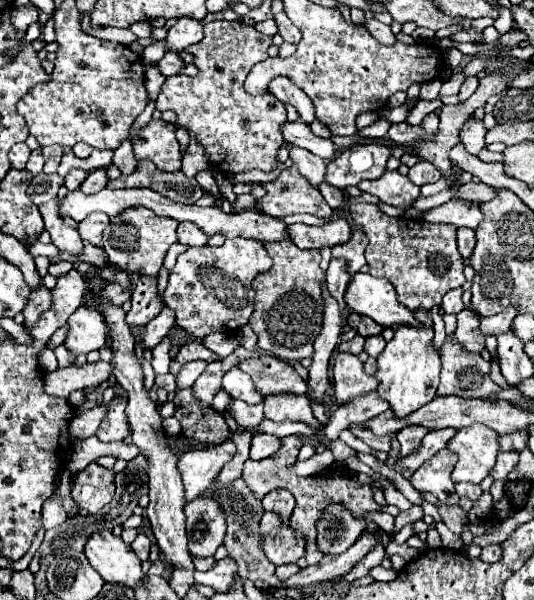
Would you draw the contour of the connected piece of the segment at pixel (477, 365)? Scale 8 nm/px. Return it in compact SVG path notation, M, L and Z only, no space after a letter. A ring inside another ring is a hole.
M454 334L446 336L442 348L440 348L440 356L442 356L442 372L440 372L440 386L438 386L438 396L460 396L460 398L486 398L490 394L496 394L500 400L508 400L510 390L500 388L498 384L494 384L490 380L490 362L486 362L480 354L470 354L462 348L462 344L456 340Z

